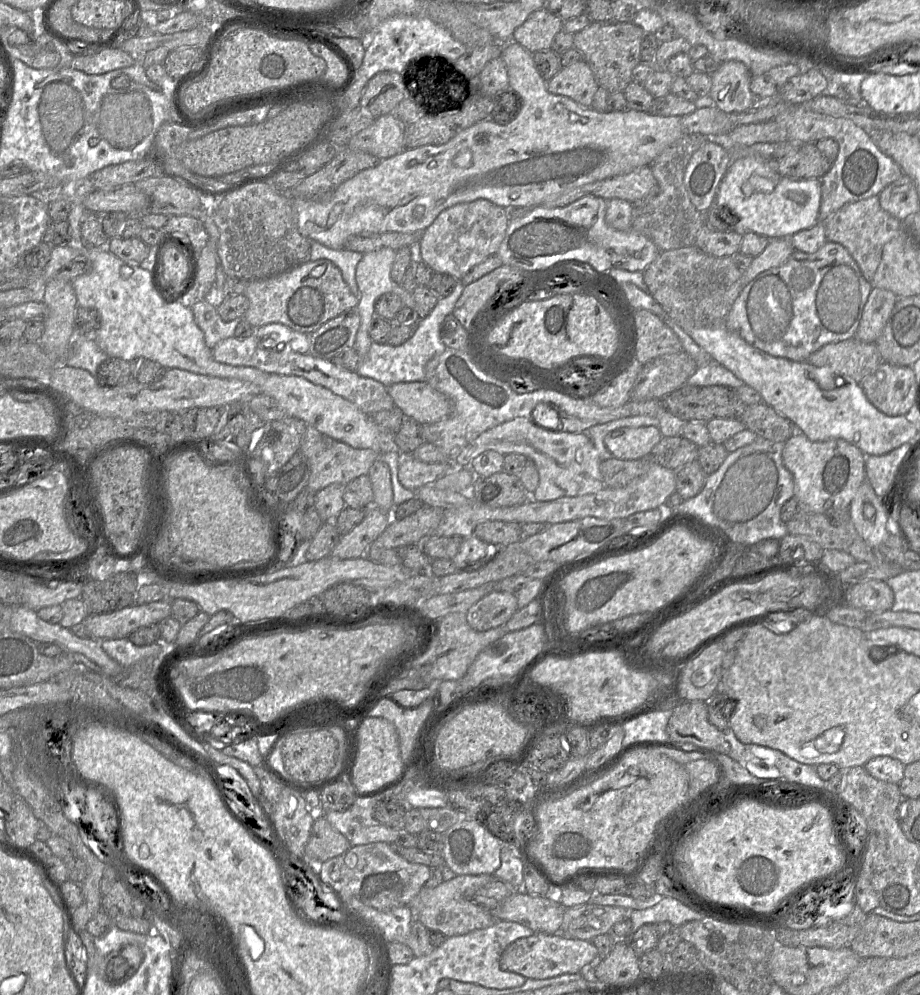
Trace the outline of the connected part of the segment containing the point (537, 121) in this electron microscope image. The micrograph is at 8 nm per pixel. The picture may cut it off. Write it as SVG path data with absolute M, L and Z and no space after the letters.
M507 42L501 57L506 65L509 89L521 100L521 108L511 122L499 125L486 119L446 144L404 149L345 181L325 201L291 197L299 233L310 241L341 250L345 249L348 238L355 235L423 233L443 210L460 203L484 199L507 210L541 206L586 184L649 166L664 149L685 134L680 116L659 116L631 109L599 112L569 97L550 93L547 82L535 66L533 54L516 42Z

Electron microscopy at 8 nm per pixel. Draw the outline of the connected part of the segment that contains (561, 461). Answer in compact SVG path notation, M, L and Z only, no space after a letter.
M517 417L480 434L455 457L455 464L469 468L478 455L490 450L503 456L511 453L522 454L535 463L539 473L539 484L534 492L536 501L581 496L605 488L600 471L602 461L587 433L551 431L524 417Z

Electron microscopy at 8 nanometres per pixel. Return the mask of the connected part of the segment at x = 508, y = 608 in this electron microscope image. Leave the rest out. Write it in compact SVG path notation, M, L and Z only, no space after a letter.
M492 591L466 612L469 626L477 631L487 631L505 624L518 610L516 597L503 591Z

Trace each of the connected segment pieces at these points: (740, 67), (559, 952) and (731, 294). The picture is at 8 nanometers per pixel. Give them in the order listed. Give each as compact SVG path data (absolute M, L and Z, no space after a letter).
M723 62L711 77L709 95L719 110L725 113L744 112L755 104L750 89L752 74L742 62Z
M534 932L533 935L517 939L505 948L500 957L500 968L520 974L526 979L547 979L562 974L577 973L597 954L598 950L591 941L564 936L560 933Z
M696 245L663 251L643 271L649 294L688 334L693 328L724 325L743 289L743 271L732 256L711 256Z

